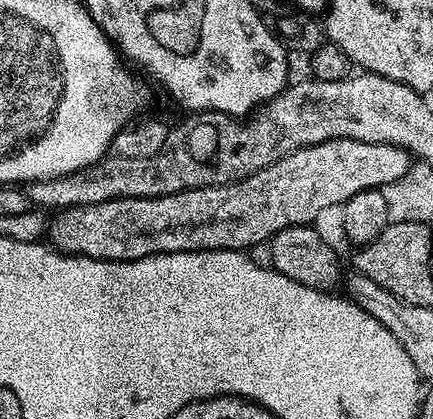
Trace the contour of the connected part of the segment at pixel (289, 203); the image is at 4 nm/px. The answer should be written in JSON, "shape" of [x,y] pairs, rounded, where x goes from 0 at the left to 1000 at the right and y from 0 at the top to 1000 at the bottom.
{"shape":[[[755,334],[741,344],[727,344],[714,353],[688,358],[679,368],[661,368],[642,387],[614,396],[594,411],[577,411],[554,430],[540,430],[533,439],[506,439],[501,449],[441,449],[427,458],[393,463],[390,468],[358,468],[356,473],[282,473],[226,482],[224,489],[189,489],[176,496],[143,496],[118,518],[106,556],[109,570],[125,585],[129,599],[155,601],[162,611],[206,611],[219,621],[316,621],[339,611],[363,611],[376,601],[464,601],[467,597],[582,597],[589,582],[617,585],[628,563],[647,549],[691,535],[718,537],[723,525],[753,492],[781,492],[797,487],[818,463],[857,449],[885,449],[894,437],[915,434],[952,408],[954,375],[945,372],[935,353],[921,353],[908,344],[866,344],[864,339],[827,339],[824,334]]]}

